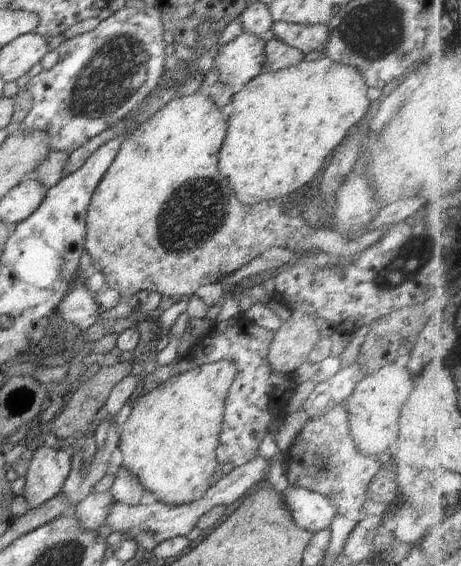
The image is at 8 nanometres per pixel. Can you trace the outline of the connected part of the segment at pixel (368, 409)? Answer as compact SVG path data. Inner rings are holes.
M404 362L385 365L372 375L358 382L353 392L344 399L348 412L348 427L355 446L367 456L388 457L391 444L399 433L399 410L414 387L415 377L409 374Z

